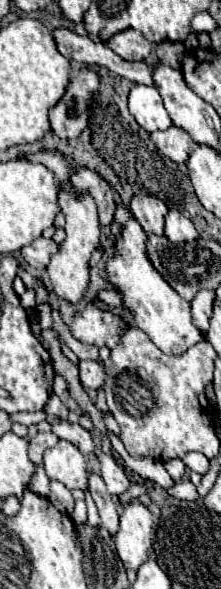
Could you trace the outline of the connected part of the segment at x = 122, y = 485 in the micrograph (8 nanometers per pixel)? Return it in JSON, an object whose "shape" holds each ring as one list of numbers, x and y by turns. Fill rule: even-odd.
{"shape":[[98,453,98,461,100,461,100,477,104,479,108,491,112,495,122,495,130,485,124,469,118,467,114,457,106,455,106,453]]}

